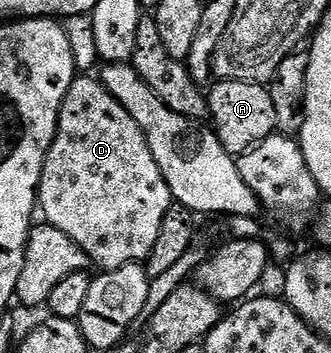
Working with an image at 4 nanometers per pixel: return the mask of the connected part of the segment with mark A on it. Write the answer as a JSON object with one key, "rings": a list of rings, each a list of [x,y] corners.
{"rings":[[[222,79],[211,84],[210,123],[220,143],[234,157],[245,155],[276,131],[276,110],[267,86],[237,79]]]}

